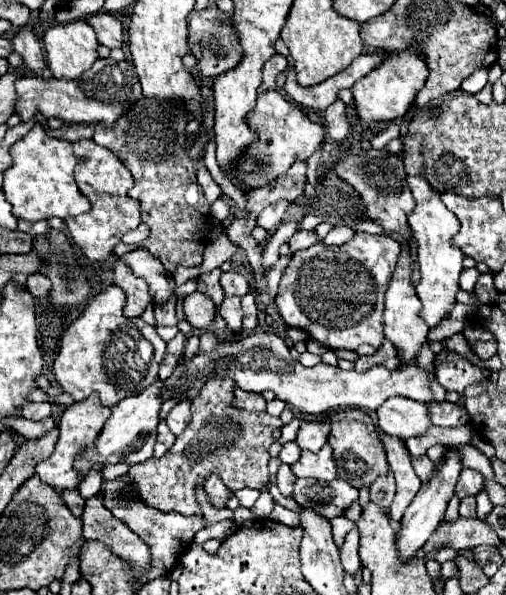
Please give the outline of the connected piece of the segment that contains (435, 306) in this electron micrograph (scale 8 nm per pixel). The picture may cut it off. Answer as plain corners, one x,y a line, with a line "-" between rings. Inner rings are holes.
408,175
406,177
408,187
414,195
416,207
408,213
408,225
414,231
414,237
418,241
418,267
420,267
420,283
416,287
416,293
422,301
422,311
420,317
430,325
436,327
444,317
450,315
454,301
456,301
456,291
458,291
458,277
462,271
462,251
452,243
454,235
460,229
458,217
444,207
440,193
432,189
428,181
424,181
424,175

